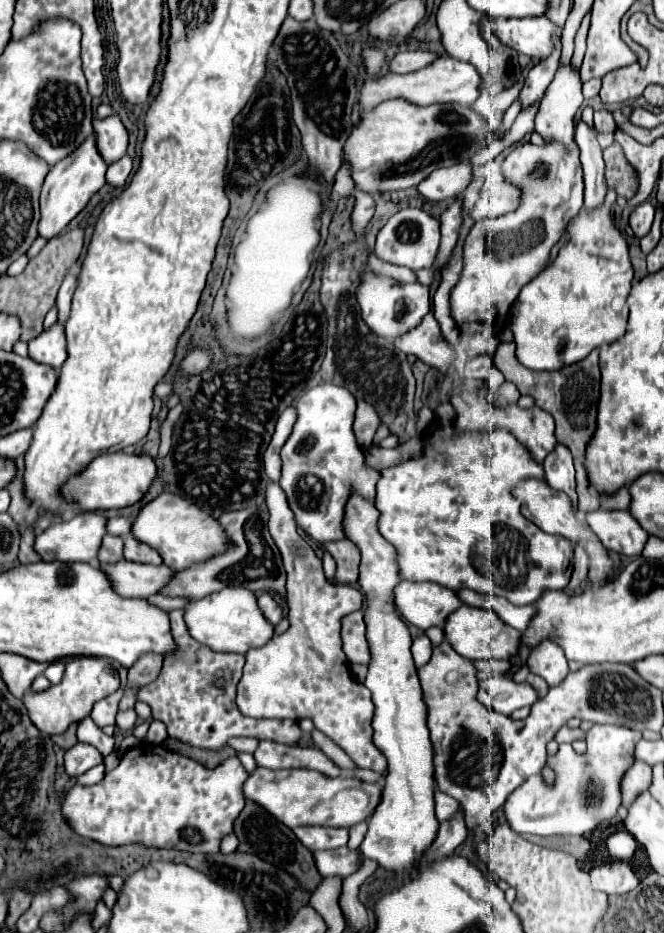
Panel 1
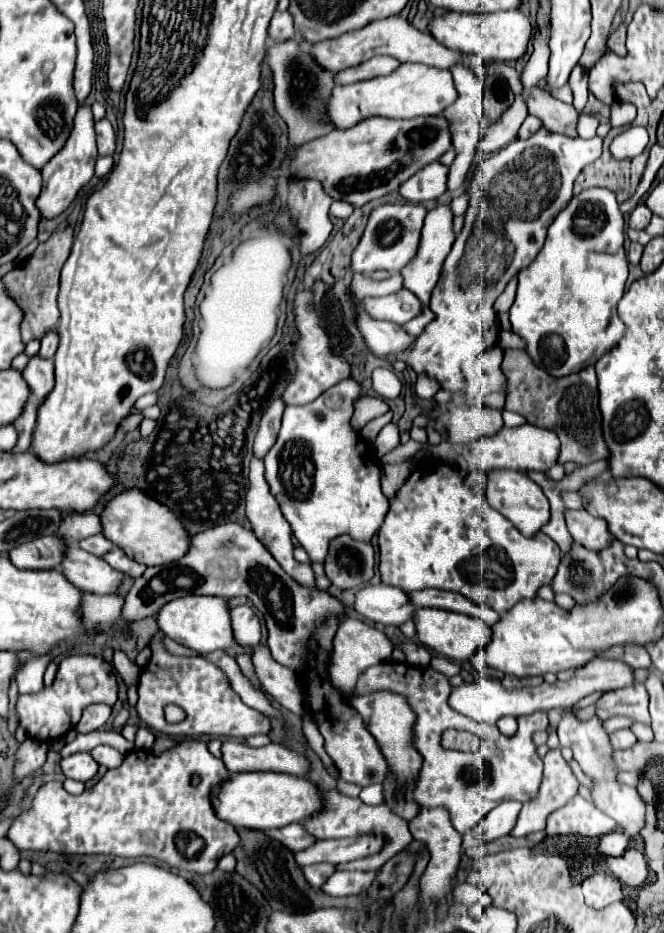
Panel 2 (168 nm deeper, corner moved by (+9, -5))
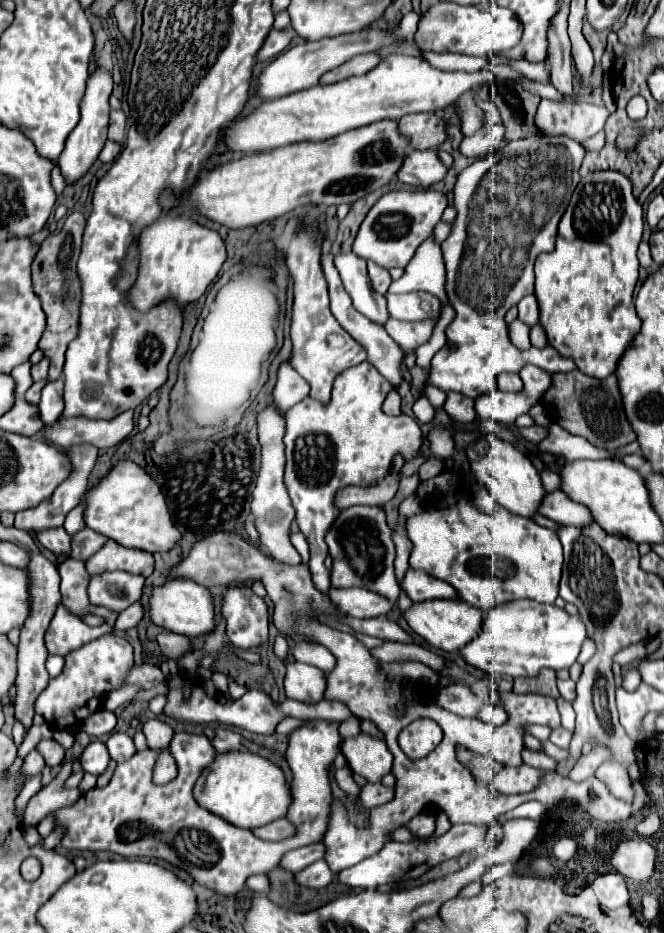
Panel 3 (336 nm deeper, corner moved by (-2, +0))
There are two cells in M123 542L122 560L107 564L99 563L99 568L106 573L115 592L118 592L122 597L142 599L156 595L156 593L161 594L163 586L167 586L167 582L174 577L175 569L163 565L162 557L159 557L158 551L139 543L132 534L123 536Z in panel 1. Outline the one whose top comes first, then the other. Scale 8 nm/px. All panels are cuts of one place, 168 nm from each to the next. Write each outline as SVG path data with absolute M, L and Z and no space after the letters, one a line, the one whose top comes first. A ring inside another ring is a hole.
M132 534L123 536L123 542L123 559L133 561L134 563L163 565L162 557L159 557L158 551L150 548L150 546L139 543Z
M126 559L99 563L99 568L106 573L115 592L126 598L146 599L156 593L161 594L163 586L167 586L175 574L175 569L166 565L134 563Z

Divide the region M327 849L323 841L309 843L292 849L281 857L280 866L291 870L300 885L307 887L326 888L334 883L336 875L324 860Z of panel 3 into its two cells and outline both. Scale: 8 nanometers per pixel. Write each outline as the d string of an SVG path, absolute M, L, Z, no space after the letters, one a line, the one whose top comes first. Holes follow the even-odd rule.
M323 841L317 843L309 843L298 847L298 849L292 849L281 857L280 866L283 869L291 870L292 873L298 874L306 866L315 863L318 860L324 860L327 849Z
M318 860L295 874L295 879L300 885L318 889L334 883L336 875L325 860Z

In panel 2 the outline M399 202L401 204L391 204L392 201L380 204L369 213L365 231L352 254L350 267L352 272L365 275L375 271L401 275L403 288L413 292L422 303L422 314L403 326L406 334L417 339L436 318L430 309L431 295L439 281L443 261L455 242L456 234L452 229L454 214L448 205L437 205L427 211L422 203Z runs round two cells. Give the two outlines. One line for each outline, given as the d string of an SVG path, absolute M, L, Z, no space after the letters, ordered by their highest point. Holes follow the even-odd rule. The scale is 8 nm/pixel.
M392 201L380 204L369 213L365 231L350 260L352 272L365 275L375 271L399 273L408 262L412 261L417 253L421 230L428 211L421 205L422 203L399 202L401 204L391 204Z
M437 205L436 208L428 210L421 230L417 253L413 256L412 261L408 262L408 265L399 271L403 288L413 292L422 303L422 314L418 315L417 318L413 318L410 322L406 322L403 326L406 334L412 335L414 339L417 339L428 324L436 318L436 314L430 309L430 301L433 289L435 289L435 285L439 281L443 261L451 251L453 242L455 242L456 234L452 229L453 216L454 214L452 214L452 210L448 205Z

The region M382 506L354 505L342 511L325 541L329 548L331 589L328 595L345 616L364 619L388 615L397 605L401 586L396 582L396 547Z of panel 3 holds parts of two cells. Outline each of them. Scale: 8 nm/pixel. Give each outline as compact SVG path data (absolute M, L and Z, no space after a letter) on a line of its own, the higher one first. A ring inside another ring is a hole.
M354 505L342 511L325 541L329 548L331 588L361 587L397 602L401 586L396 582L396 547L382 506Z
M361 587L331 588L330 600L345 616L364 619L388 615L397 602Z

